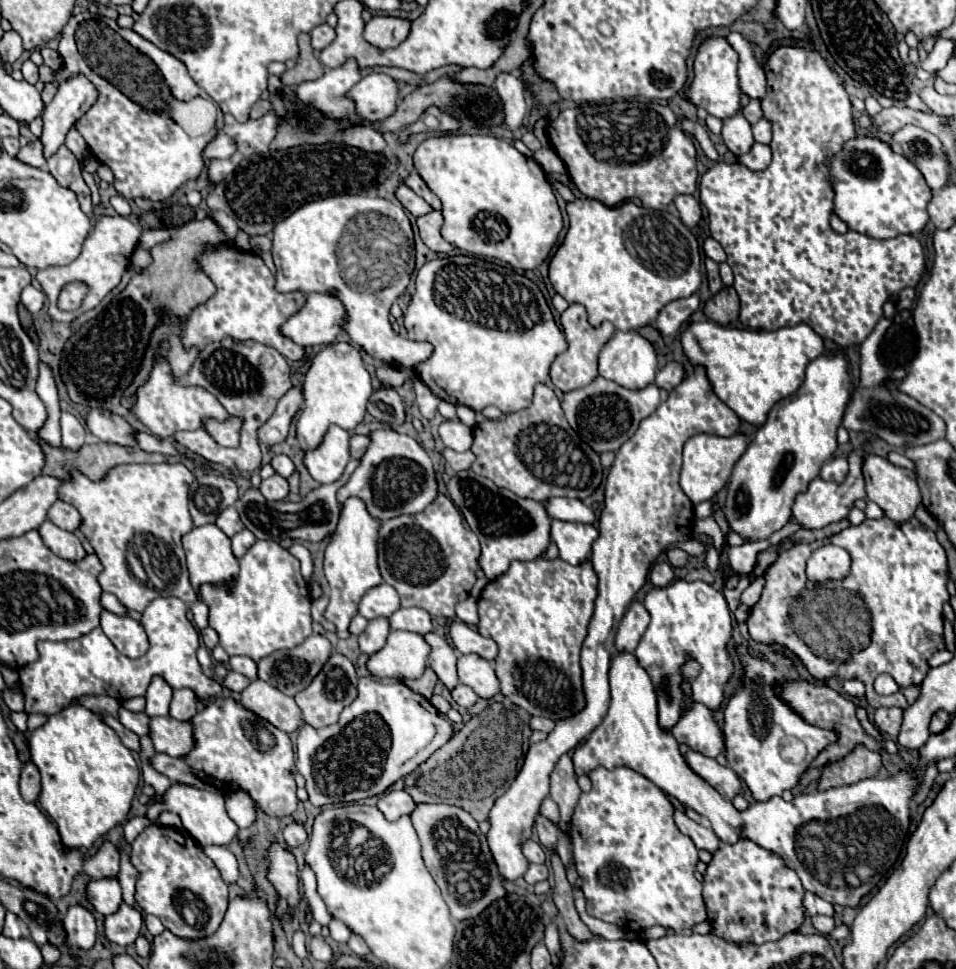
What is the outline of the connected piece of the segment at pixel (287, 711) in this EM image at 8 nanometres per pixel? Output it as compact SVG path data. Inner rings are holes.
M259 678L241 692L241 704L287 734L301 726L301 710L295 700Z

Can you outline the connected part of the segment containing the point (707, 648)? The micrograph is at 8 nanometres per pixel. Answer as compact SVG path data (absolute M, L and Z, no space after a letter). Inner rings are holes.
M673 580L665 588L651 588L645 594L643 606L647 608L651 622L641 636L641 642L635 650L635 658L639 666L649 674L655 694L657 694L657 712L659 712L659 728L667 728L667 732L679 722L683 708L691 704L705 704L711 712L717 712L723 704L725 684L731 680L735 672L733 658L727 650L731 642L731 612L721 592L717 592L711 584L705 582L687 582ZM687 660L695 660L701 670L697 678L691 680L691 694L687 696L681 688L683 674L681 666Z

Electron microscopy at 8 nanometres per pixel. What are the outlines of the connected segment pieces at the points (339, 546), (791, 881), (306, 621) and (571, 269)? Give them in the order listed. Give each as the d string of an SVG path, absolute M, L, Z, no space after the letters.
M349 498L343 504L341 518L335 534L325 550L325 578L329 582L329 606L325 618L335 624L339 638L349 638L351 618L357 614L357 606L367 590L379 586L381 574L377 568L377 532L381 522L367 514L365 504L359 498Z
M743 838L737 844L721 844L717 854L707 866L703 876L703 898L709 912L709 922L713 926L713 934L729 940L729 942L743 942L743 944L763 944L769 940L779 940L781 936L795 932L803 920L803 898L805 890L801 886L799 876L783 866L783 860L773 852L759 848L755 842Z
M257 540L243 558L239 558L239 576L231 582L231 590L205 584L201 586L201 600L209 606L209 626L219 634L219 644L229 656L249 656L259 662L275 650L299 646L311 630L311 596L309 586L299 572L299 560L273 540Z
M581 198L567 204L569 232L559 246L557 254L549 264L549 280L557 294L561 294L569 304L577 302L587 308L589 324L601 326L609 320L621 332L637 330L641 326L653 324L659 310L673 300L687 298L695 294L701 286L701 258L695 236L669 212L647 210L633 202L609 208L597 200Z

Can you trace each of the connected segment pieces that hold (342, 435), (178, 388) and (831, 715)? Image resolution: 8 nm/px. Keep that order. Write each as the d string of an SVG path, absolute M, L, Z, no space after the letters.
M331 426L327 430L319 448L305 452L305 466L319 484L331 484L339 480L349 460L349 434L339 426Z
M161 344L155 368L153 368L147 384L141 386L137 392L137 404L133 408L133 414L145 426L149 426L153 434L157 434L161 438L173 436L173 432L177 432L177 430L197 430L197 428L201 428L203 420L207 420L207 418L215 418L215 420L231 418L229 412L219 404L219 400L213 394L209 394L207 390L197 388L197 386L193 386L193 388L181 386L179 380L169 374L169 366L165 362L165 352L167 352L167 344Z
M797 678L797 680L789 680L787 684L783 684L783 688L779 688L779 696L783 696L783 700L787 700L787 706L795 708L795 712L799 712L799 716L803 716L803 720L807 720L807 724L815 724L817 728L825 728L825 730L837 732L835 744L829 744L827 748L823 748L823 752L819 752L819 756L813 760L811 768L821 768L821 766L825 766L831 760L839 760L839 758L847 756L857 744L865 744L873 752L897 754L897 744L891 738L883 738L879 742L873 736L867 736L867 732L863 732L863 726L859 724L859 720L855 716L855 712L857 712L855 702L851 702L849 698L837 694L829 686L809 684L805 680Z

